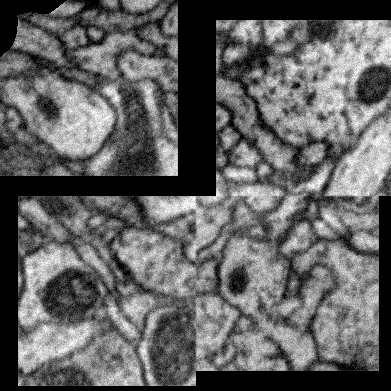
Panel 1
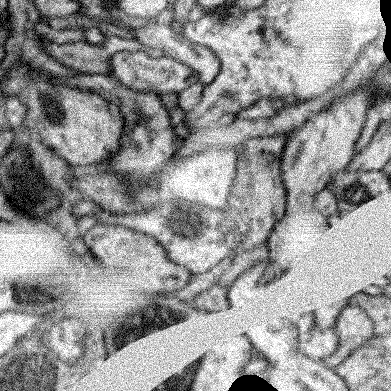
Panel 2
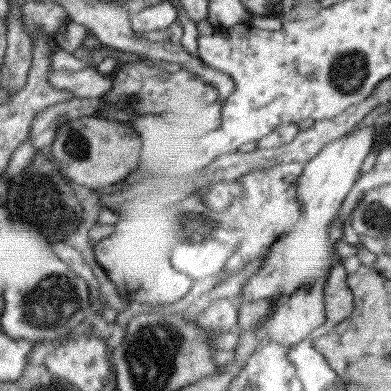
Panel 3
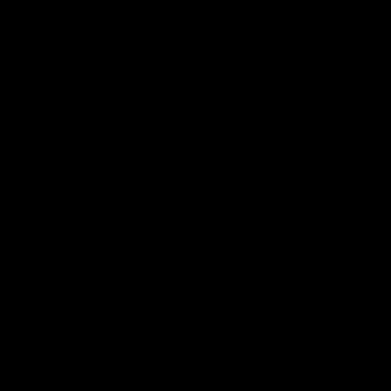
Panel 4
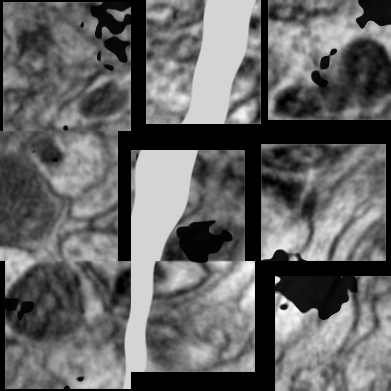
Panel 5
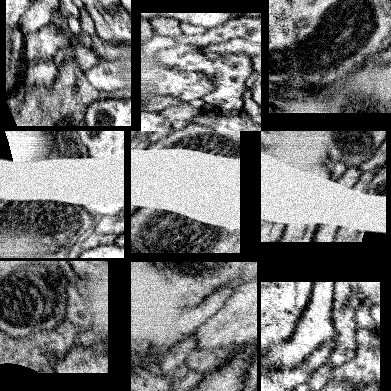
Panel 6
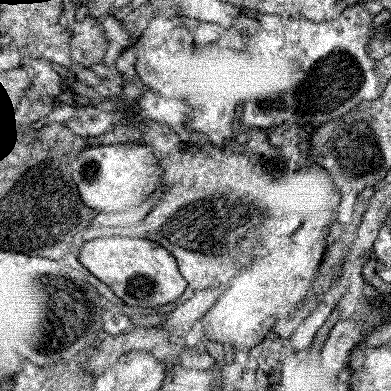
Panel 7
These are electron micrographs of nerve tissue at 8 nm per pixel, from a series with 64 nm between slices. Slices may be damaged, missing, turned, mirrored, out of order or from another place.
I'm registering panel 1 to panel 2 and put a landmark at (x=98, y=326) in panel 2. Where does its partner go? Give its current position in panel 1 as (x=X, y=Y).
(x=129, y=340)

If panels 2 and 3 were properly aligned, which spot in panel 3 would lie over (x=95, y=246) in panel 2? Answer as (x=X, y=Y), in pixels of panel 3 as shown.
(x=103, y=257)

